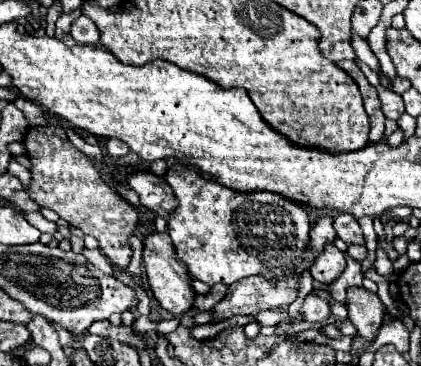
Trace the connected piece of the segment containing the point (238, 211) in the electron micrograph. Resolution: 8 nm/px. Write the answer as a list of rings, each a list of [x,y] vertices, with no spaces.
[[[178,162],[168,168],[164,178],[178,200],[178,206],[168,216],[168,234],[174,242],[176,258],[204,284],[222,282],[230,286],[252,274],[262,274],[276,282],[294,274],[302,264],[312,226],[304,206],[280,194],[234,192],[214,180],[204,180],[192,168],[180,168]]]

